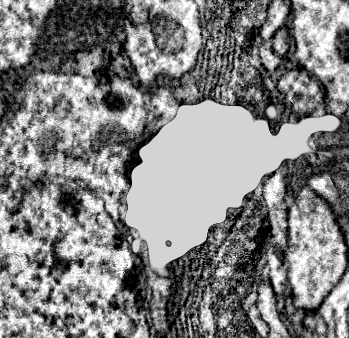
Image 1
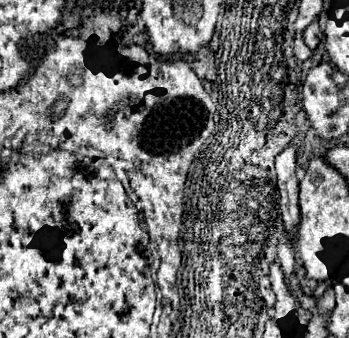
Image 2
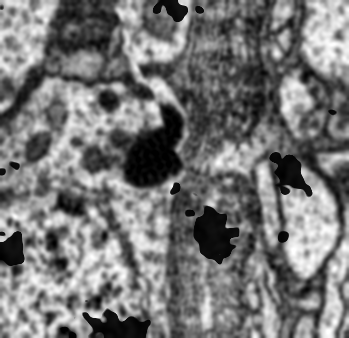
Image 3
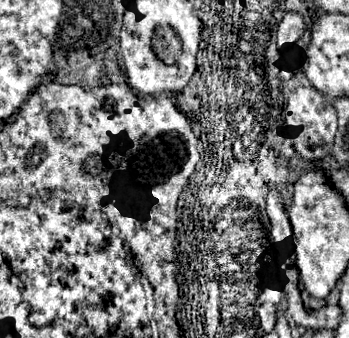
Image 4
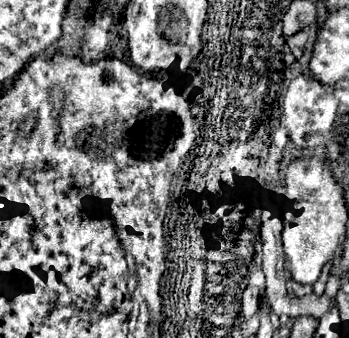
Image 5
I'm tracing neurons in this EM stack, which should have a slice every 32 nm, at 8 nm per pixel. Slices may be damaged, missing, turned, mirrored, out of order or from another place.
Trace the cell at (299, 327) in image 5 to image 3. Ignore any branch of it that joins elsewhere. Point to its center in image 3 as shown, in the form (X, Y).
(303, 337)

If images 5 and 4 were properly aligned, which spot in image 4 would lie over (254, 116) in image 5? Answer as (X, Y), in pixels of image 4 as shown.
(256, 131)

